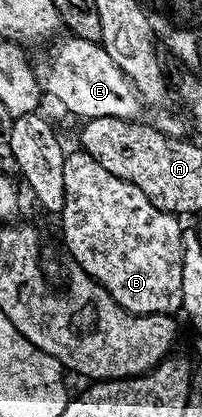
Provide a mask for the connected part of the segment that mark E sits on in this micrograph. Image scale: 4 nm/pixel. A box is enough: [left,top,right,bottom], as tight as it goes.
[44,36,144,121]

